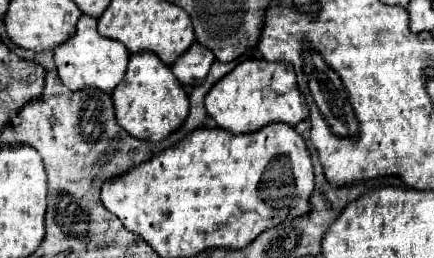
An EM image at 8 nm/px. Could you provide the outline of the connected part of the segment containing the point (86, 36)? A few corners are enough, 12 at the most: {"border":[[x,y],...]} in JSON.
{"border":[[96,20],[54,50],[72,92],[106,94],[122,82],[130,52],[98,34]]}

